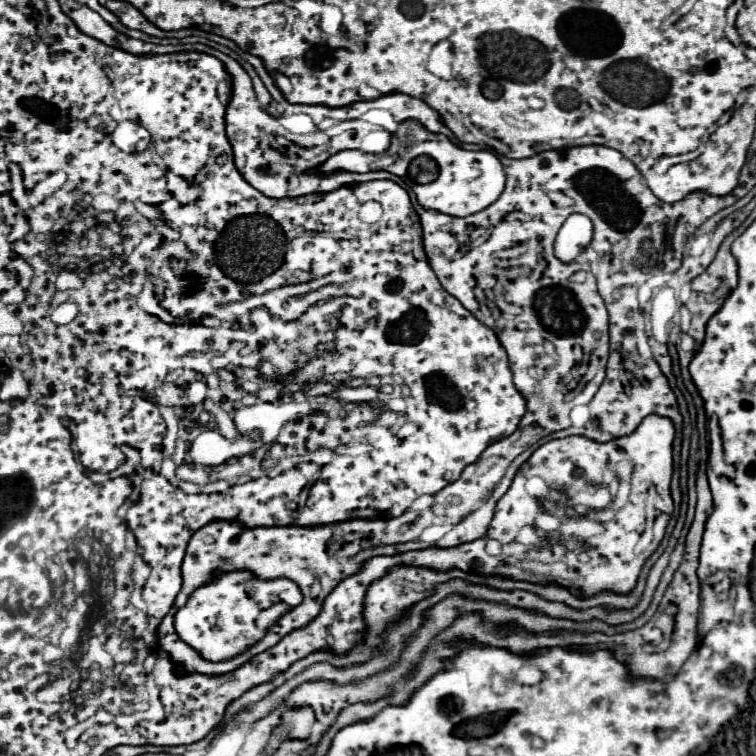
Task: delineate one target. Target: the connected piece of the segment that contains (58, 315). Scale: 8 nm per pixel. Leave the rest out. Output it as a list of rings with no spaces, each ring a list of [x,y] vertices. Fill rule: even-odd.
[[[67,302],[59,305],[57,311],[54,311],[50,319],[56,325],[65,325],[74,320],[78,314],[78,305],[74,302]]]

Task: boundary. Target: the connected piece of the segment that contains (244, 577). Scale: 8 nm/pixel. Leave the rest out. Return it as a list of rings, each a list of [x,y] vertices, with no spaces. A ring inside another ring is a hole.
[[[228,572],[216,576],[212,584],[198,588],[188,604],[176,612],[174,626],[178,636],[208,662],[236,658],[254,646],[266,632],[292,608],[302,602],[300,588],[286,578],[264,582],[250,572]]]

